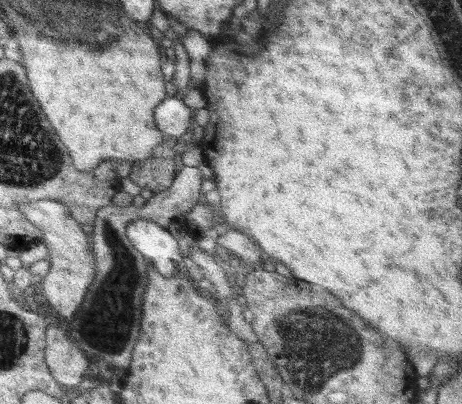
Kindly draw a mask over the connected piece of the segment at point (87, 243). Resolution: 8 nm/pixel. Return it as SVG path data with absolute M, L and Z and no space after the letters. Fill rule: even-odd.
M42 199L31 203L21 202L18 211L42 233L42 242L47 247L50 261L49 271L42 276L43 297L51 307L71 319L79 310L81 302L95 277L94 257L92 257L91 236L85 234L81 224L73 219L70 209L60 200Z

